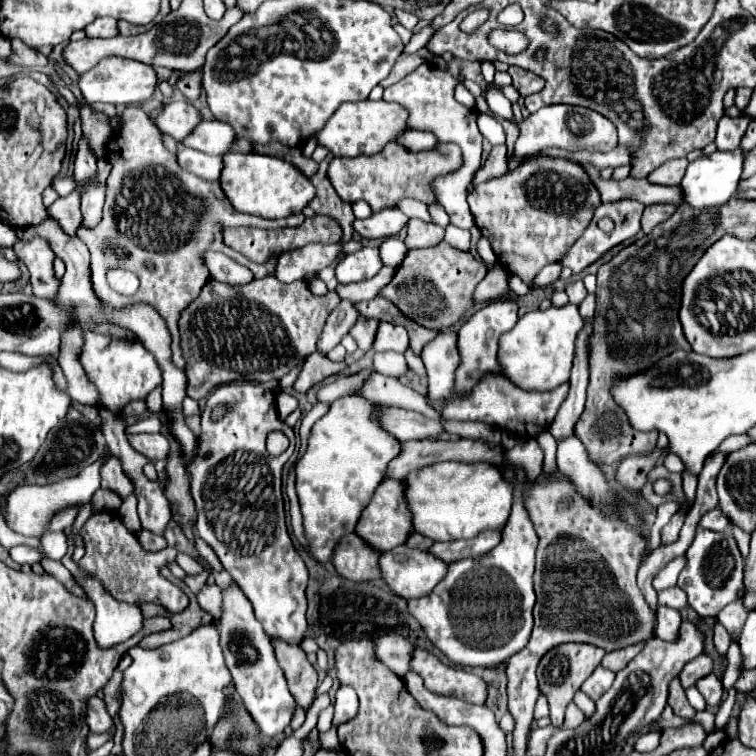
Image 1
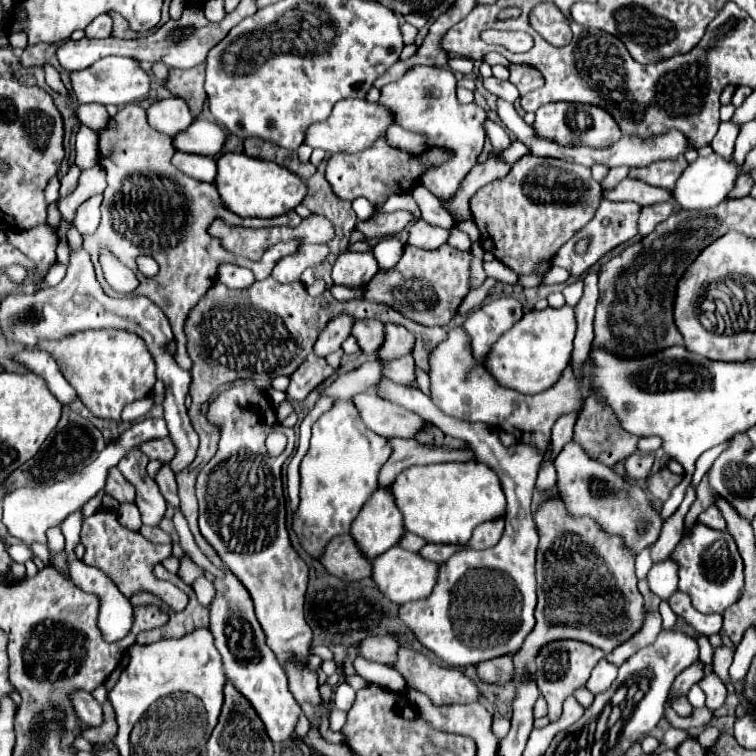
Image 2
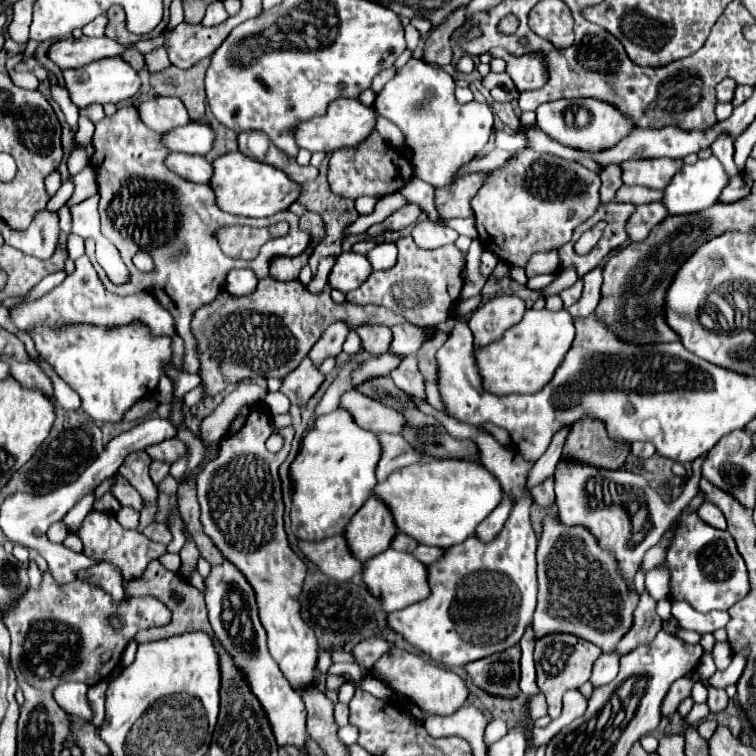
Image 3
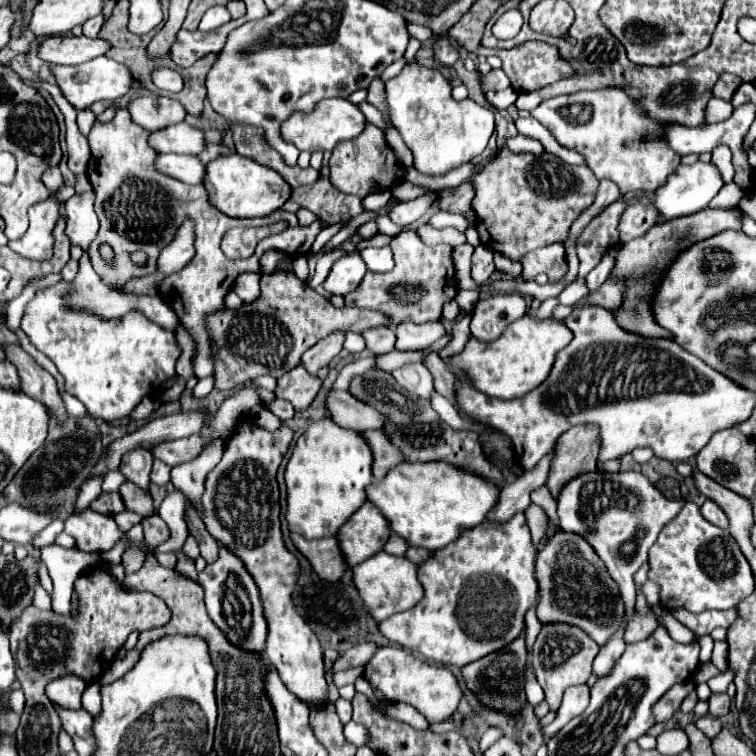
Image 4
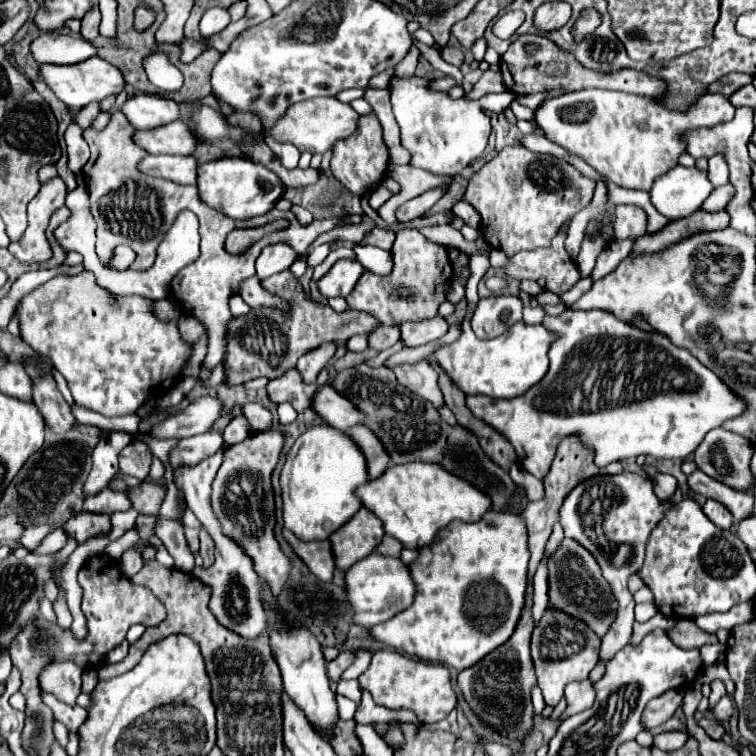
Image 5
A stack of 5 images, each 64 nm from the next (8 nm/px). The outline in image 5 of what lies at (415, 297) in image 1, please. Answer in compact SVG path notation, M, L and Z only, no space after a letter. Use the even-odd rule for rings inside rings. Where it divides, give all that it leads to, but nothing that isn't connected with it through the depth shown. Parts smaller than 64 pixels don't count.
M402 230L396 234L392 256L392 274L376 276L372 272L364 272L354 290L346 296L348 306L360 312L368 312L388 326L398 326L408 320L420 322L434 318L438 314L438 306L446 300L446 290L452 284L448 250L442 244L428 242L418 230Z

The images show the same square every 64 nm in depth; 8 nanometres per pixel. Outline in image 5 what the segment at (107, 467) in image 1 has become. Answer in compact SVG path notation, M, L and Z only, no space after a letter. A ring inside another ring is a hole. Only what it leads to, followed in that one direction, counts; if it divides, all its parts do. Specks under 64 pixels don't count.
M142 482L140 486L128 488L126 496L130 498L132 508L138 514L154 514L156 516L160 510L160 504L164 502L166 490L154 482Z

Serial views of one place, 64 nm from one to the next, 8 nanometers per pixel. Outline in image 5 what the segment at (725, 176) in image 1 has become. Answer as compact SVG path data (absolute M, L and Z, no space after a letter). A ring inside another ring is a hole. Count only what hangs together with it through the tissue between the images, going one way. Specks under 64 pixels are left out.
M678 164L654 182L650 196L660 214L670 220L678 220L700 210L712 190L714 184L708 180L708 170Z

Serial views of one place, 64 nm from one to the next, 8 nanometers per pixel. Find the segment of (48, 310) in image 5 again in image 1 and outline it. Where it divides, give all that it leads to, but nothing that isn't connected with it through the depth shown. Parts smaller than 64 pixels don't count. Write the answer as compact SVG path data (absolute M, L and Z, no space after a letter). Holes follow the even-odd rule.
M84 332L82 348L84 370L100 390L100 404L118 412L134 400L144 400L156 386L162 384L162 370L154 356L140 342L118 342L116 338Z

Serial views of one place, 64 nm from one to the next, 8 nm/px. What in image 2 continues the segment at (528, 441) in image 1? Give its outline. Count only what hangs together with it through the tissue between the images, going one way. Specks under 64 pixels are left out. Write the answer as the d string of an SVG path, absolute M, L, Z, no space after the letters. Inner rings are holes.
M390 378L376 382L376 396L386 402L412 410L444 430L446 434L468 442L476 458L496 470L506 496L506 528L500 542L488 550L462 550L440 566L438 584L432 594L420 602L400 606L400 618L416 634L418 642L438 654L448 666L476 666L480 662L514 654L522 648L524 638L534 628L536 586L534 560L538 546L538 532L532 520L532 490L544 454L532 444L514 444L504 448L498 430L482 422L466 422L450 418L430 402L430 398L412 386L402 386ZM474 572L474 576L466 576Z

